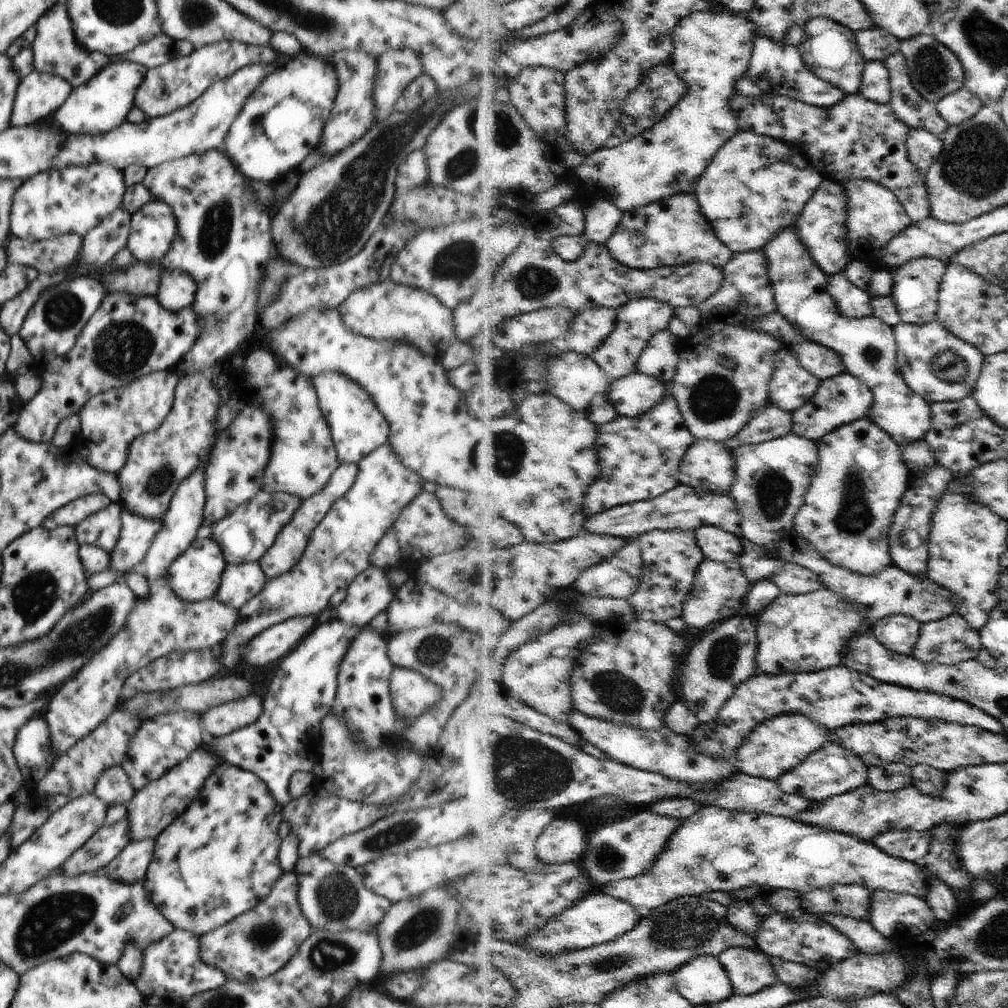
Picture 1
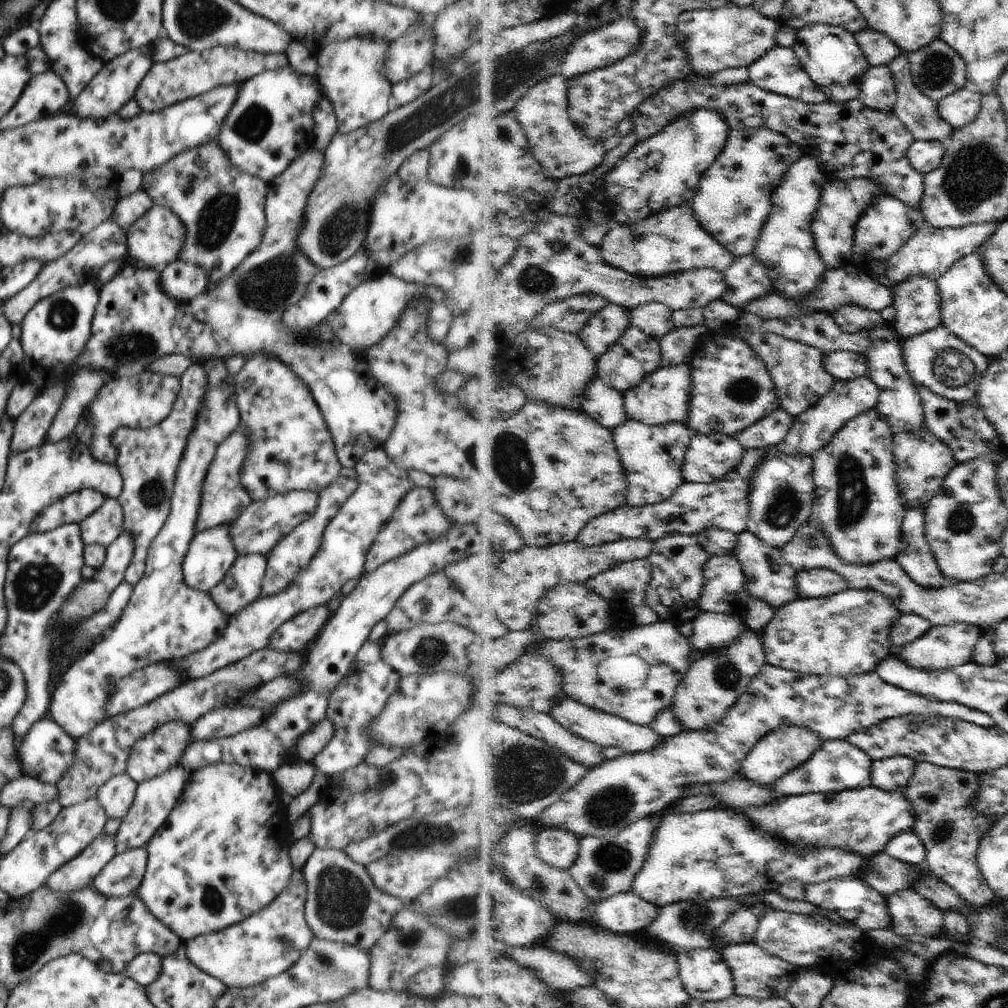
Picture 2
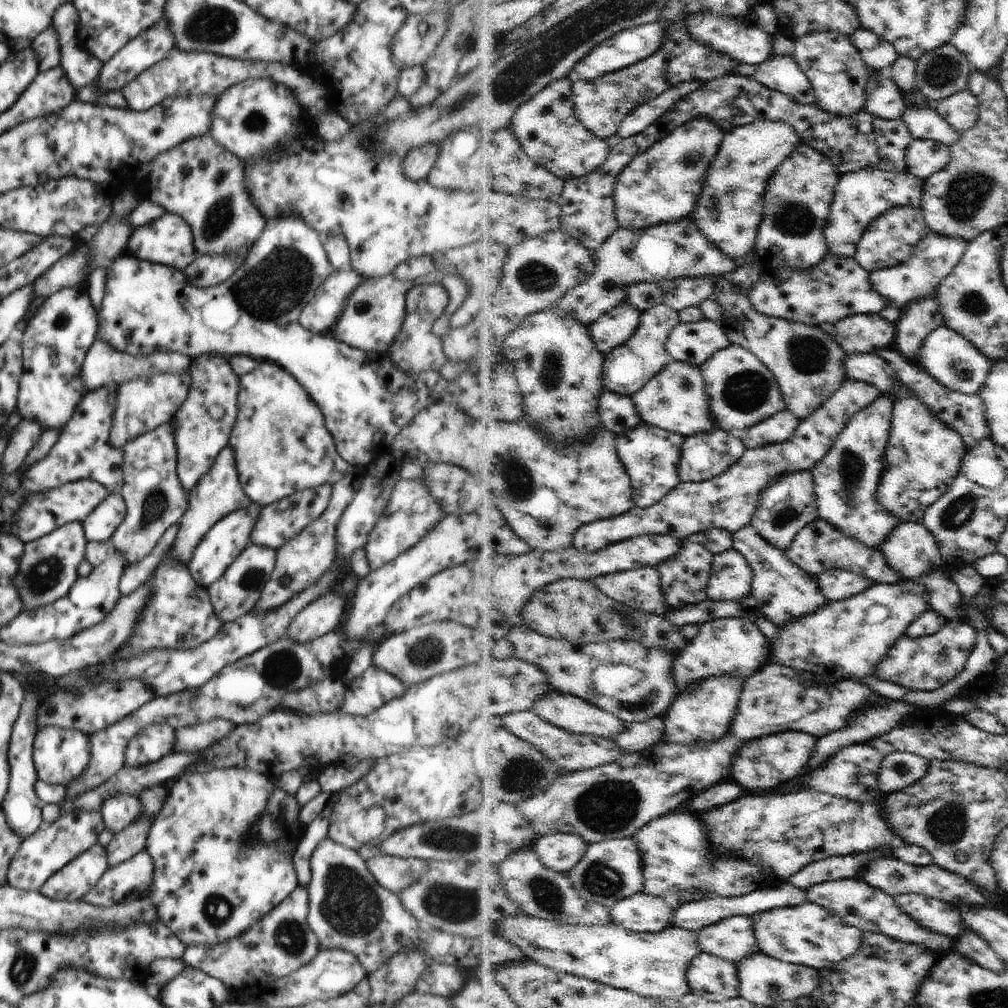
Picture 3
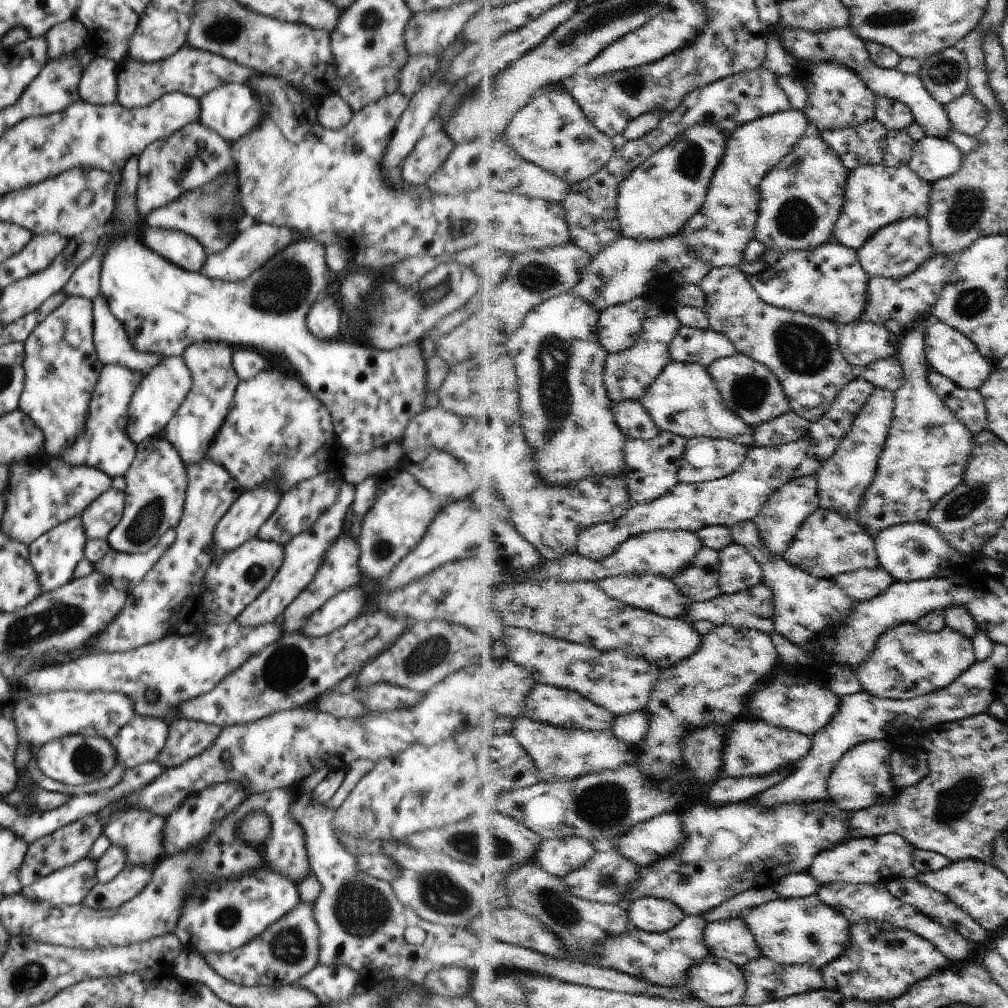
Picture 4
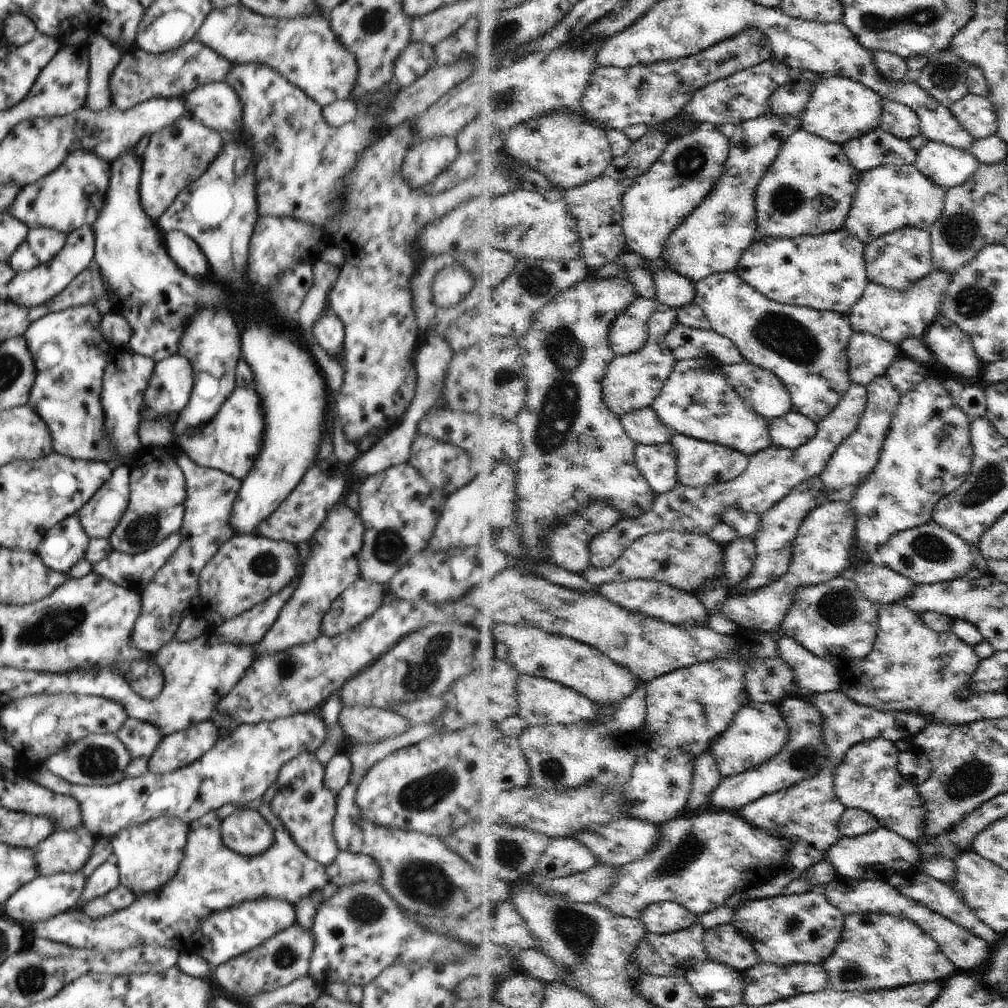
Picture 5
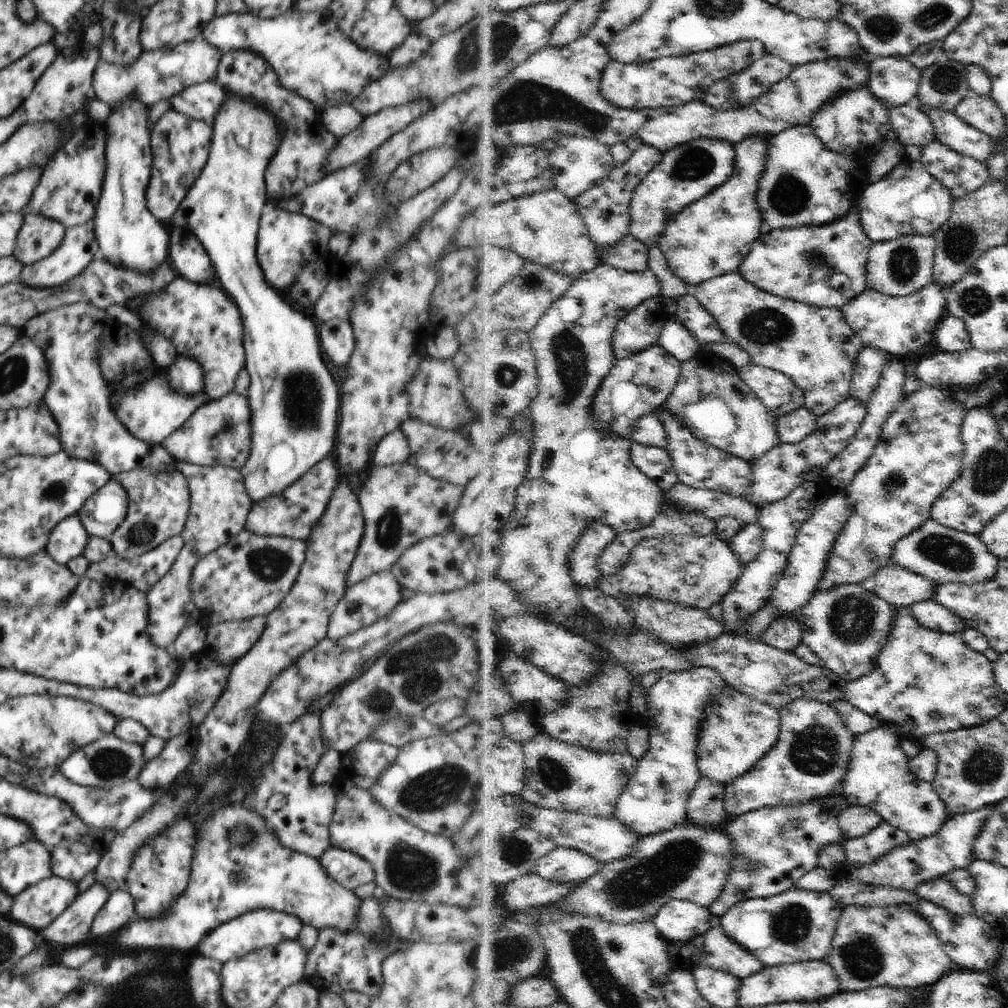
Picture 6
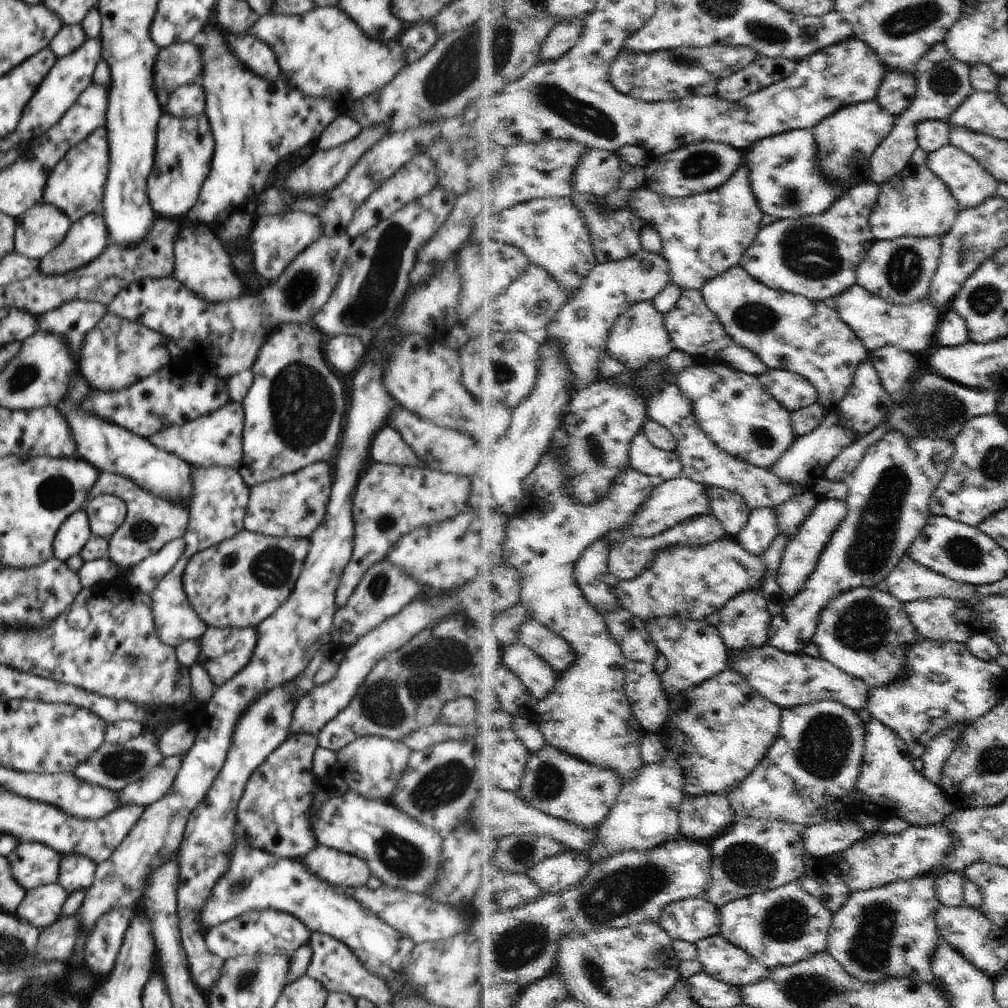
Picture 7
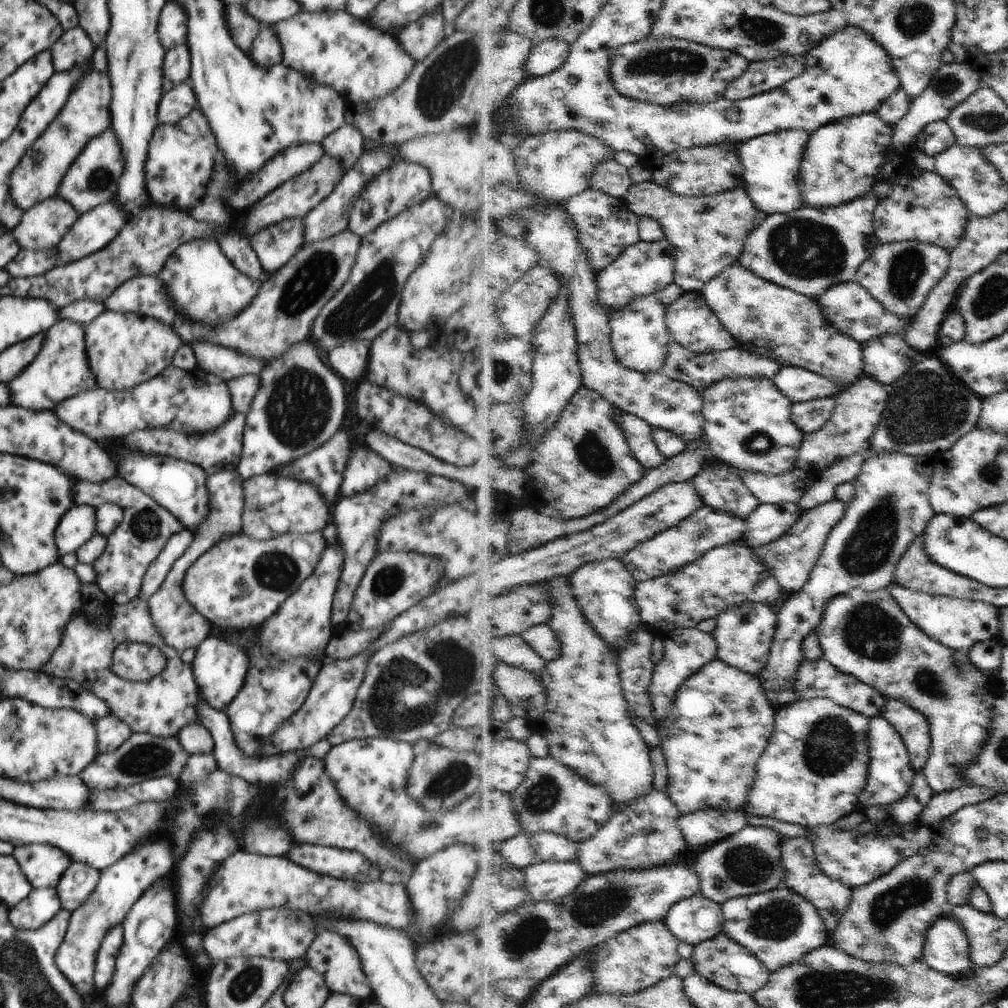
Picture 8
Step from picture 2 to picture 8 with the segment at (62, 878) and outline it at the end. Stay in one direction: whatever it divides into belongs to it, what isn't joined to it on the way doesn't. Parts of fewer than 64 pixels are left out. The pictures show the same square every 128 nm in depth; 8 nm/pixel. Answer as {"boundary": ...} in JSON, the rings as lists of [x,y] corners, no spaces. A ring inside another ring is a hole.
{"boundary":[[[55,888],[32,889],[30,894],[9,909],[8,918],[13,927],[34,930],[54,918],[62,905]]]}

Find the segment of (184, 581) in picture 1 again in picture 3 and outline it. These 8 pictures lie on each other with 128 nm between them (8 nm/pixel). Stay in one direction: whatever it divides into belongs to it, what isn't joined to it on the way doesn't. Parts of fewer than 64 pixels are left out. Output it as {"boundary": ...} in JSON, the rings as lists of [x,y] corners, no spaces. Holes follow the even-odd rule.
{"boundary":[[[250,502],[246,508],[240,508],[236,512],[228,514],[219,522],[216,522],[200,540],[200,544],[196,546],[190,562],[187,563],[190,576],[194,578],[197,585],[205,587],[214,584],[214,582],[222,578],[222,574],[226,572],[228,566],[238,558],[238,556],[251,544],[250,532],[256,524],[256,518],[260,516],[262,506]]]}

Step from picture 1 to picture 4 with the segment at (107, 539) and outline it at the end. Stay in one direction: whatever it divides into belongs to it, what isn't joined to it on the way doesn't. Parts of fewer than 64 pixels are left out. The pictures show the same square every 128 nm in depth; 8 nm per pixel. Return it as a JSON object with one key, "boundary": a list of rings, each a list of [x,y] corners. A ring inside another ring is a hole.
{"boundary":[[[124,478],[113,480],[109,490],[92,501],[78,517],[82,520],[87,539],[107,541],[123,516],[126,482]]]}

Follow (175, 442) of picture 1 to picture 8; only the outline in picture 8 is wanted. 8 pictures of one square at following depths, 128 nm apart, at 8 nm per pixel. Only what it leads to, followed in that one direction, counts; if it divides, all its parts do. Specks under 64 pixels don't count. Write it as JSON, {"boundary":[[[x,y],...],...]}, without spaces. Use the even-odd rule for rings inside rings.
{"boundary":[[[120,476],[101,483],[74,480],[71,495],[76,505],[90,505],[97,508],[110,503],[124,511],[122,522],[107,536],[104,552],[93,562],[95,582],[112,604],[128,604],[139,596],[142,581],[151,562],[162,552],[170,537],[179,533],[183,526],[171,512],[161,507],[143,490],[126,482]]]}

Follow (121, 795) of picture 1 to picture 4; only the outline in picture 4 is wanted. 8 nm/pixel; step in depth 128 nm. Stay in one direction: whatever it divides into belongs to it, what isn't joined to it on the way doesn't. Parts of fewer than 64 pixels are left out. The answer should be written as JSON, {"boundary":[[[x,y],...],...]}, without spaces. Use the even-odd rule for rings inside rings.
{"boundary":[[[141,809],[115,817],[103,830],[111,845],[125,851],[127,865],[149,865],[155,869],[165,860],[164,819]]]}

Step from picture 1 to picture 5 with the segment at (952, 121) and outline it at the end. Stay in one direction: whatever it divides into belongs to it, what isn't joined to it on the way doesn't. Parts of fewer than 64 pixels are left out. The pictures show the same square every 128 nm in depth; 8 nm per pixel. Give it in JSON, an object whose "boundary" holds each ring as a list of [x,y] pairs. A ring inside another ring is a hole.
{"boundary":[[[967,93],[950,108],[960,126],[975,139],[988,138],[998,131],[998,116],[987,97]]]}

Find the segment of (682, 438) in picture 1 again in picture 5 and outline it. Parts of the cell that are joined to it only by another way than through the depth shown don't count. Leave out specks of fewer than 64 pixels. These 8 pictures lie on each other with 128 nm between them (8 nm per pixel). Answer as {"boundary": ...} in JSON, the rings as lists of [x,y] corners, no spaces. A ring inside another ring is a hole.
{"boundary":[[[674,442],[667,444],[637,444],[636,459],[640,471],[652,490],[658,494],[667,494],[679,486],[680,454]]]}

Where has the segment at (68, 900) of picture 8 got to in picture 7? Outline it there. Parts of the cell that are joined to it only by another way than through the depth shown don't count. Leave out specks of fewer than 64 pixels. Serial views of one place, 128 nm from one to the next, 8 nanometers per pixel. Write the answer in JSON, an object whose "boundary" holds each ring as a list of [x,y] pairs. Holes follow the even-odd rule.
{"boundary":[[[64,855],[60,861],[57,882],[65,888],[69,896],[85,891],[95,879],[97,864],[81,855]]]}

